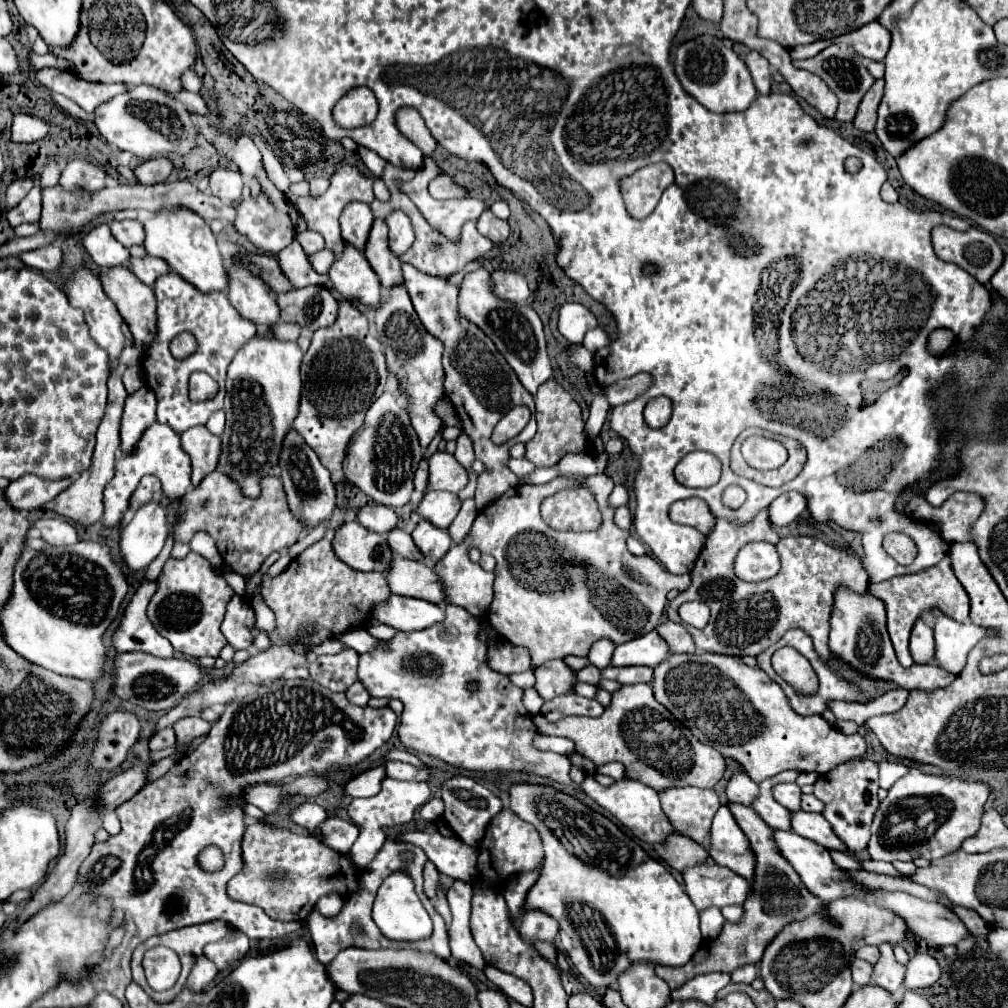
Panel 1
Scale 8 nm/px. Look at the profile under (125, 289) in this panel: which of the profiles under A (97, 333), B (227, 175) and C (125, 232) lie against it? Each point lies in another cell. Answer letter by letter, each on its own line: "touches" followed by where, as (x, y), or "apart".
A: touches (110, 299)
B: apart
C: apart

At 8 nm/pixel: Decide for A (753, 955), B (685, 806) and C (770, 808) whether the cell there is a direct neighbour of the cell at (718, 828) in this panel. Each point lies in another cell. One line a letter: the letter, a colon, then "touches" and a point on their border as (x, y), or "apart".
A: touches (747, 839)
B: touches (711, 826)
C: apart

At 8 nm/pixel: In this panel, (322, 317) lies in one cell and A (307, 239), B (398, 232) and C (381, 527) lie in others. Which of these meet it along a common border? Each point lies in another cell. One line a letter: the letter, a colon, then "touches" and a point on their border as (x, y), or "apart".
A: apart
B: apart
C: apart

